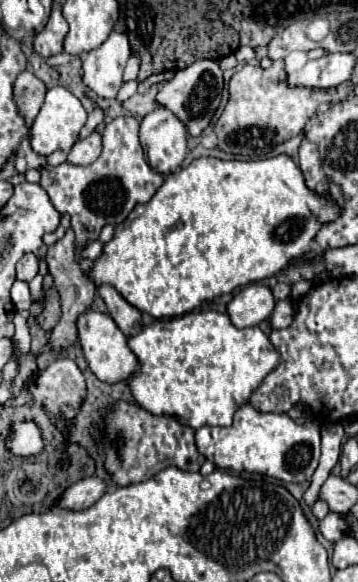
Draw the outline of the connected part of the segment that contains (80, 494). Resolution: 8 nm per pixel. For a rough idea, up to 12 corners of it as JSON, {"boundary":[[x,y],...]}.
{"boundary":[[79,480],[57,506],[83,512],[105,494],[103,480]]}

